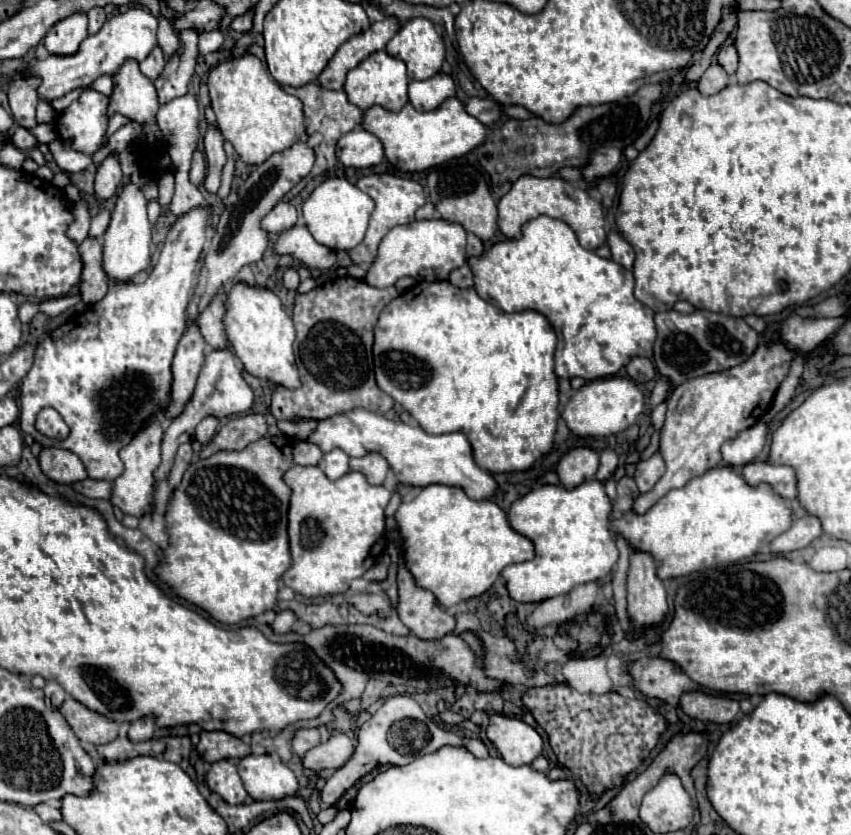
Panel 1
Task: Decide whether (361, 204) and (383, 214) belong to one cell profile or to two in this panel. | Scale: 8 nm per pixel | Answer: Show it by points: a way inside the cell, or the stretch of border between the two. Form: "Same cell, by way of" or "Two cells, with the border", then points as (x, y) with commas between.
Two cells, with the border (349, 252), (362, 243), (370, 217), (375, 209), (372, 197), (358, 189), (356, 184)

